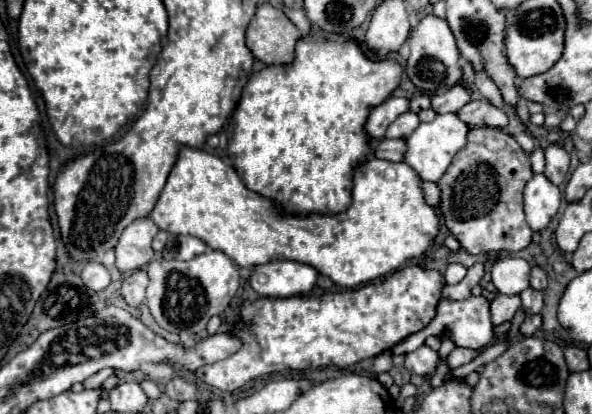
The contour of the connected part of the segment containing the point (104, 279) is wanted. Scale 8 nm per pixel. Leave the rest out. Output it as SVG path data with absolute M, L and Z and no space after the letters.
M88 261L84 265L84 271L82 271L82 281L88 289L92 291L102 291L104 287L110 285L110 271L100 265L100 263L94 263L94 261Z

